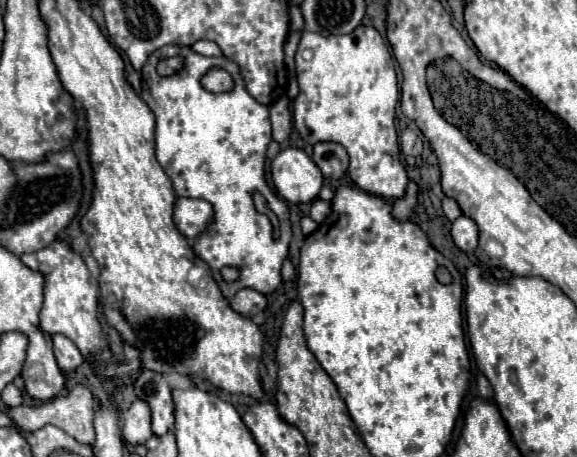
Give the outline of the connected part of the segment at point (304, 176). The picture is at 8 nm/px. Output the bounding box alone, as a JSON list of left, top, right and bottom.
[271,148,323,204]

